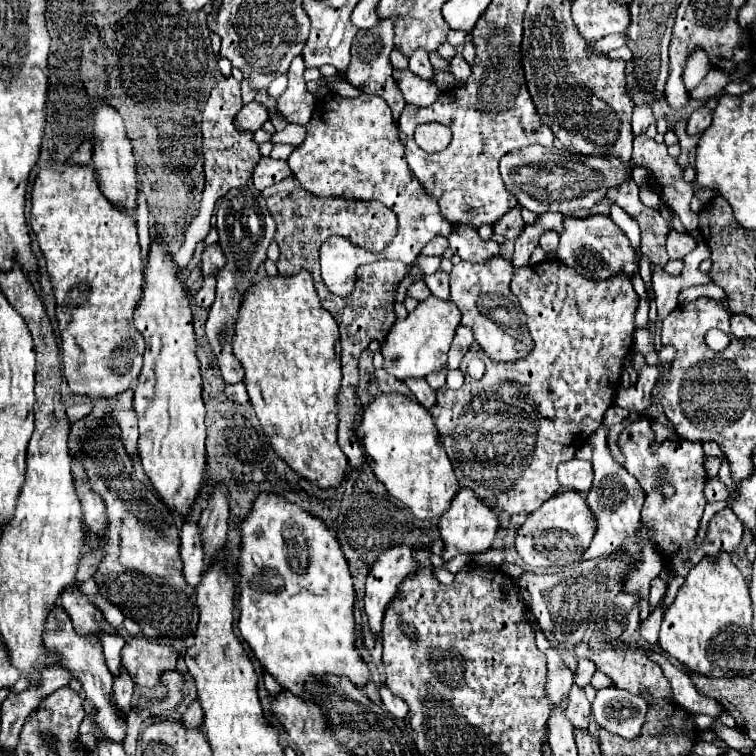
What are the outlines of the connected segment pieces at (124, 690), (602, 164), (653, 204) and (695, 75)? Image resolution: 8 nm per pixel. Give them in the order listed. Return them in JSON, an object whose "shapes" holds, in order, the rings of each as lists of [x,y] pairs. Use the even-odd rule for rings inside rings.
{"shapes":[[[[123,666],[113,682],[113,702],[115,702],[115,710],[121,716],[127,716],[129,710],[133,708],[133,680]]],[[[523,148],[503,156],[499,170],[507,190],[515,194],[521,206],[535,214],[561,212],[567,216],[577,210],[593,208],[607,196],[607,190],[629,182],[633,164],[621,162],[619,158],[575,154],[569,150],[557,150],[555,156],[555,148],[541,148],[541,154],[537,154],[537,148]]],[[[642,184],[639,186],[639,188],[639,196],[642,203],[645,206],[651,207],[653,209],[658,209],[658,205],[660,202],[659,195],[654,193],[655,191],[653,191],[648,185]]],[[[697,48],[695,54],[685,64],[685,72],[683,72],[685,86],[687,88],[695,88],[709,70],[711,70],[711,64],[709,64],[707,54],[703,52],[703,48]]]]}

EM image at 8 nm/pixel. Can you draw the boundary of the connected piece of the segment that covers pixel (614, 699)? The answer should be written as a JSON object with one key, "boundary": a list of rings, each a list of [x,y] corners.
{"boundary":[[[603,688],[595,696],[591,712],[603,730],[621,736],[623,740],[635,740],[641,736],[647,702],[621,688]]]}

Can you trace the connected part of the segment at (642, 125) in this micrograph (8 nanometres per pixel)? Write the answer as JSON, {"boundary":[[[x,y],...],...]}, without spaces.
{"boundary":[[[637,106],[633,110],[633,136],[637,134],[645,134],[649,124],[653,124],[655,118],[653,118],[653,112],[649,106]]]}

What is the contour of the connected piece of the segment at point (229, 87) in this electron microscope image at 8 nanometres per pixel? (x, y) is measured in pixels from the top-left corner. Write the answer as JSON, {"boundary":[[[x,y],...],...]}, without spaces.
{"boundary":[[[231,76],[227,80],[221,80],[213,90],[211,96],[203,108],[203,120],[201,120],[201,130],[203,130],[203,156],[205,156],[205,190],[203,190],[203,200],[201,200],[201,208],[197,218],[191,222],[191,226],[185,232],[185,242],[179,248],[177,254],[173,254],[173,264],[183,270],[191,256],[193,250],[197,246],[197,242],[201,242],[209,230],[211,230],[211,216],[215,210],[215,202],[225,196],[231,188],[241,188],[247,184],[247,180],[253,174],[253,168],[257,166],[257,162],[261,160],[259,154],[259,146],[253,142],[253,136],[247,132],[239,132],[235,128],[235,116],[239,114],[243,102],[241,102],[241,90],[239,90],[239,82]]]}

